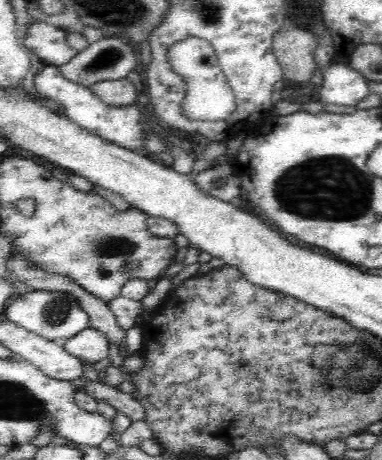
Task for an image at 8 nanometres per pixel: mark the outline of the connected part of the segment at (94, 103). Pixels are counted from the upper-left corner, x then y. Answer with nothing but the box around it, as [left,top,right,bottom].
[34,66,148,151]

